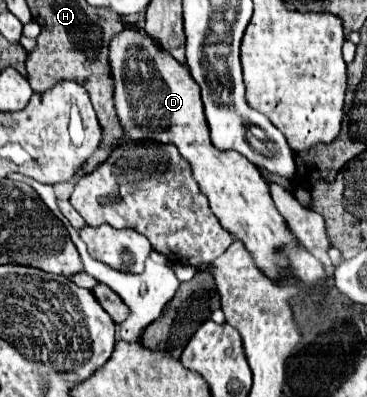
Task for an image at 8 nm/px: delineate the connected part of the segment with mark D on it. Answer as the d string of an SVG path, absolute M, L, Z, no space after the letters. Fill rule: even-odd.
M127 27L109 43L109 69L115 85L115 111L121 119L121 127L125 131L123 137L127 141L151 139L157 143L173 143L181 157L189 161L191 173L199 183L201 193L209 199L211 211L219 223L235 239L245 243L245 247L253 253L255 265L267 277L275 281L283 279L273 261L273 253L281 249L291 259L293 277L301 279L305 289L323 287L329 283L323 265L303 247L299 247L289 233L283 217L277 213L271 201L269 185L259 169L237 151L217 151L217 147L213 147L203 115L205 109L201 103L201 87L197 87L197 81L193 75L189 75L187 65L169 57L169 53L165 53L165 49L161 49L161 45L147 35L147 31Z

